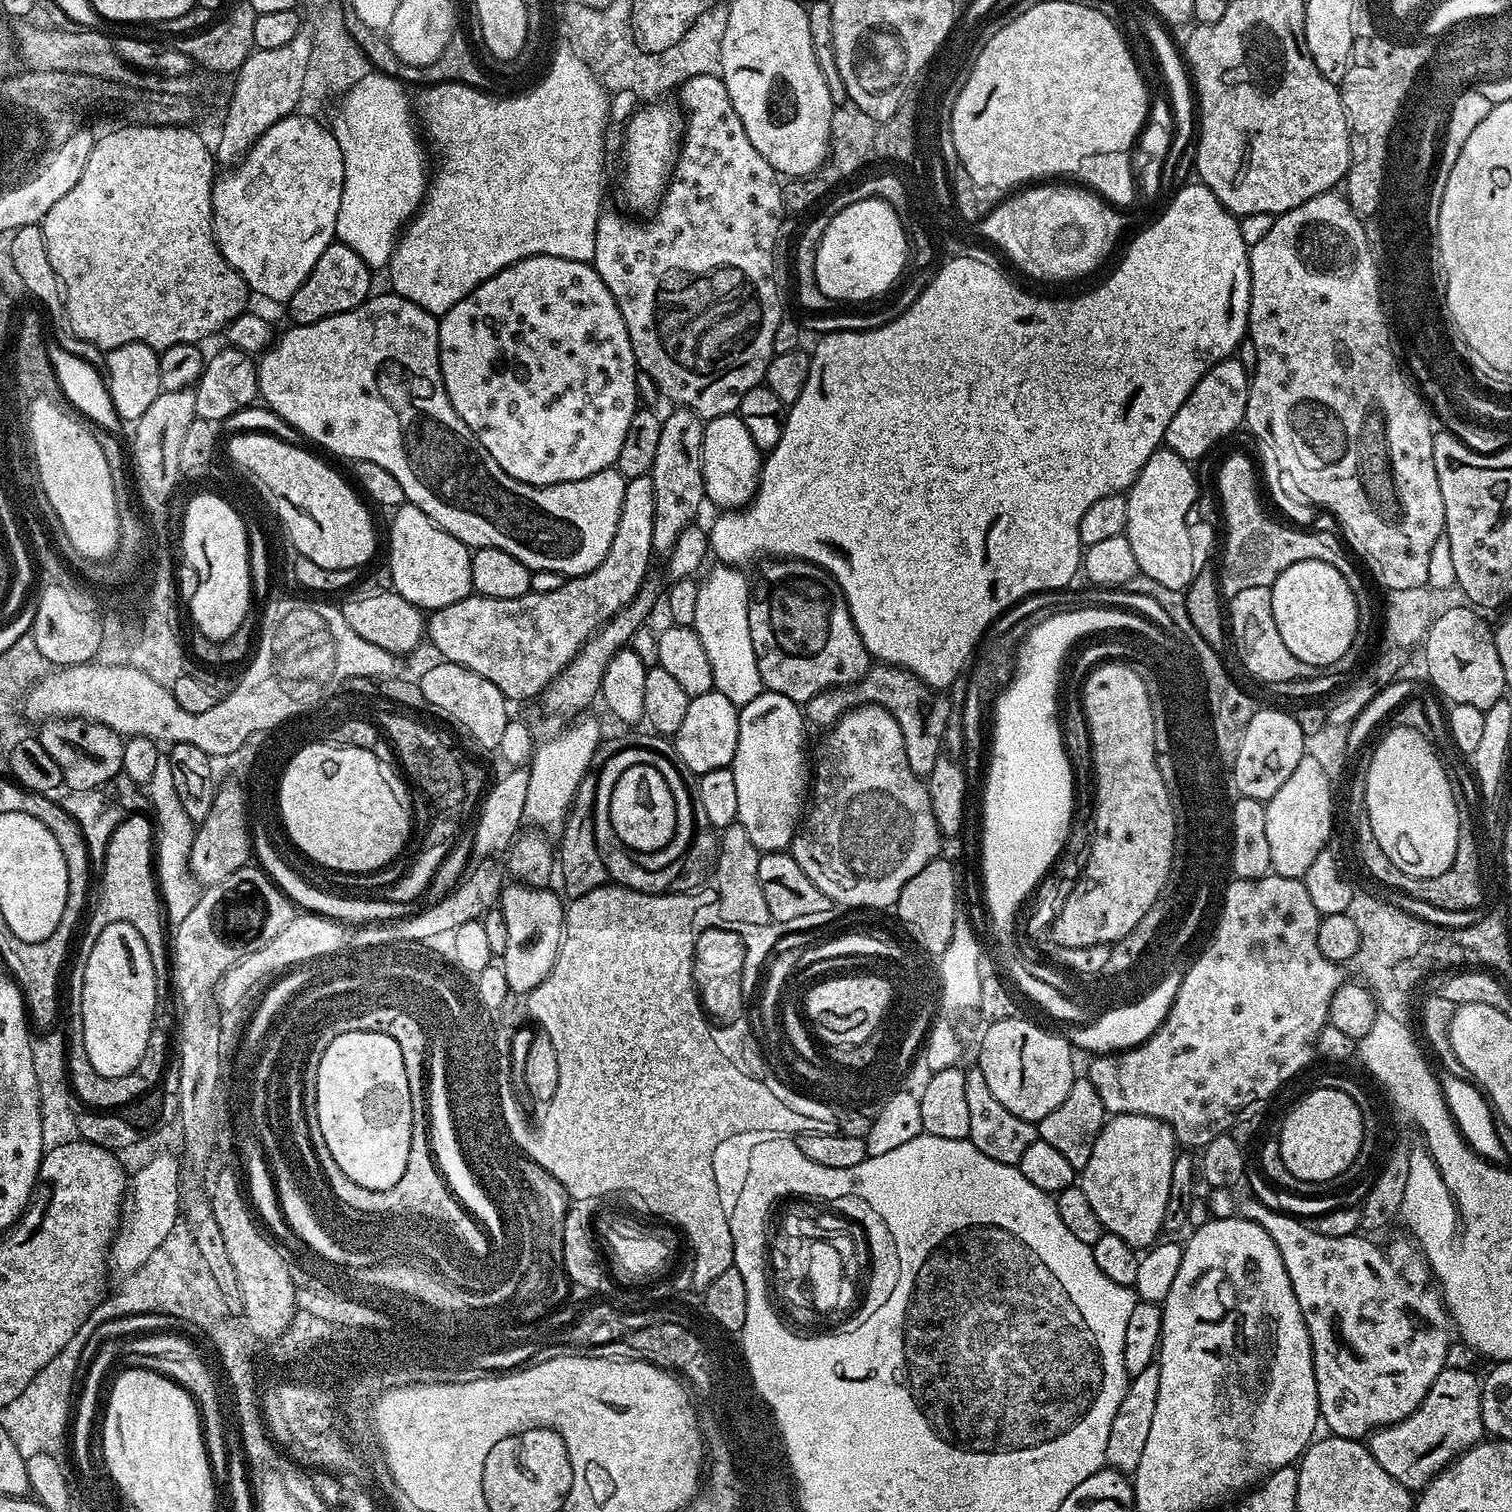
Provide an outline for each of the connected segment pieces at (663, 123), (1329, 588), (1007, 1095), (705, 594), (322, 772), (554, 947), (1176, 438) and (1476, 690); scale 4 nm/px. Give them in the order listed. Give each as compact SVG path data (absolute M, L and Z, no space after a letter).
M648 102L645 108L640 108L628 120L628 129L624 132L624 153L620 160L624 163L624 177L620 180L620 196L624 199L623 207L631 208L631 213L651 214L659 207L668 189L668 181L672 178L672 170L676 167L676 158L680 155L682 139L682 112L679 107L671 108L664 102Z
M1307 560L1306 562L1294 562L1272 583L1272 609L1274 610L1274 622L1278 626L1278 634L1282 634L1282 642L1286 642L1286 650L1294 654L1294 658L1309 663L1310 666L1326 668L1332 662L1338 662L1350 649L1354 642L1356 627L1358 626L1358 606L1350 586L1346 586L1346 578L1321 560Z
M1013 1018L994 1021L984 1029L980 1040L980 1060L978 1067L986 1077L990 1094L1018 1118L1038 1122L1066 1098L1074 1079L1072 1054L1074 1048L1055 1031L1047 1032L1028 1020Z
M721 563L715 567L709 570L705 580L699 581L698 602L691 627L695 628L698 638L702 638L706 658L710 658L710 670L714 674L713 689L726 694L730 702L739 706L758 698L758 694L765 691L762 674L758 674L756 647L754 642L750 642L750 580L748 584L739 567Z
M312 742L305 748L297 747L295 752L284 770L281 778L279 791L284 796L284 817L283 829L288 838L302 851L309 860L313 860L317 865L325 868L333 868L338 872L374 872L377 868L387 868L389 864L397 859L400 847L408 840L408 812L404 809L402 801L396 797L394 789L388 785L388 780L384 777L384 772L380 769L380 760L376 757L377 753L370 749L356 749L354 746L325 744Z
M512 882L500 893L498 907L506 918L506 954L502 967L506 974L509 993L533 992L554 970L560 943L564 937L564 914L566 904L555 896L548 886L533 886L523 882Z
M1229 358L1215 364L1200 379L1198 386L1190 390L1186 402L1178 406L1178 414L1170 418L1164 444L1186 461L1197 462L1202 459L1219 440L1226 439L1239 424L1241 427L1245 423L1249 383L1249 369L1242 366L1240 359Z
M1472 606L1444 610L1429 625L1422 647L1435 691L1452 704L1478 706L1478 710L1485 712L1494 702L1505 699L1506 685L1493 625L1479 615L1483 616Z

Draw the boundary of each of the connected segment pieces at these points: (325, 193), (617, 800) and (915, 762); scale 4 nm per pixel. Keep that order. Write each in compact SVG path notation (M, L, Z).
M291 114L274 122L264 134L253 143L253 146L238 164L221 171L212 185L212 233L216 236L216 245L220 247L222 258L243 280L248 283L249 289L268 300L280 300L287 302L292 297L294 290L306 282L310 270L314 270L314 262L322 258L322 250L330 246L336 240L336 223L338 222L338 206L342 206L342 186L344 185L344 163L342 162L342 150L336 141L336 135L331 127L319 124L318 119L311 115Z
M632 764L616 780L616 785L610 788L610 822L617 832L619 843L633 853L658 851L666 847L675 830L674 798L670 794L670 786L666 782L663 771L652 764Z
M877 663L869 667L867 674L855 684L843 688L829 688L827 692L810 698L807 704L803 705L804 719L809 725L817 724L820 730L828 730L836 721L841 720L850 708L861 704L876 704L887 710L894 722L898 722L898 730L902 730L902 742L906 742L906 758L910 762L910 770L914 770L918 777L927 778L930 770L934 770L934 762L942 756L946 718L950 711L947 695L929 688L912 672L906 672L892 664Z

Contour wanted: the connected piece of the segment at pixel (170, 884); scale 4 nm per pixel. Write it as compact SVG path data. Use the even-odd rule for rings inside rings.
M161 755L154 769L153 777L146 786L150 808L154 815L154 868L158 873L158 891L169 921L178 922L194 910L197 897L197 880L189 871L188 857L191 854L194 825L182 808L177 790L174 789L173 776L167 767L167 757Z

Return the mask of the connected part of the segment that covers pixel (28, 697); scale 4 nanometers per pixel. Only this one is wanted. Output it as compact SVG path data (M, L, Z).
M258 638L258 643L246 664L248 669L241 674L236 689L225 700L224 697L217 699L216 704L210 706L210 710L204 711L203 714L189 714L186 710L182 710L182 706L178 706L178 702L174 702L171 691L156 682L154 678L150 678L150 674L143 673L142 670L133 668L127 663L124 663L125 665L100 664L101 662L69 664L49 671L28 689L22 700L22 709L24 708L25 714L30 719L36 720L35 722L57 718L92 720L96 724L105 724L107 728L113 728L124 738L145 736L164 746L174 744L198 746L198 750L202 750L206 755L213 758L219 758L219 756L235 757L237 745L245 741L251 733L258 730L266 730L270 733L273 725L288 724L292 722L295 716L300 716L303 712L310 711L309 713L311 713L317 707L316 698L318 698L320 690L324 690L322 686L310 686L310 688L316 688L316 694L314 692L296 694L290 686L284 686L282 682L274 682L272 680L274 666L270 664L270 658L268 658L274 654L274 650L272 650L274 646L276 646L276 642L272 642L272 638Z

